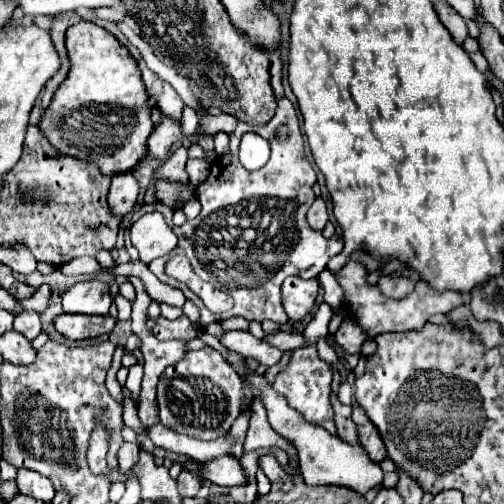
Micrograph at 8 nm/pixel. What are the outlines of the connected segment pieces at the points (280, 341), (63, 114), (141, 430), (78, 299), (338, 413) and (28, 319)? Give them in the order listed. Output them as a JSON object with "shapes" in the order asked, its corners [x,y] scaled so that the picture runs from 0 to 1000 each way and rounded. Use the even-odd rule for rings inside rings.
{"shapes":[[[[565,657],[550,661],[546,669],[542,669],[542,665],[526,665],[526,677],[538,681],[538,685],[546,685],[546,688],[558,692],[558,696],[605,688],[605,681],[609,681],[605,669],[601,669],[601,661],[565,661]]],[[[149,42],[133,58],[129,89],[141,121],[137,153],[89,216],[81,260],[113,300],[192,323],[216,351],[260,339],[292,308],[288,280],[304,260],[296,188],[272,121],[216,62],[177,42]]],[[[246,784],[244,835],[248,843],[260,847],[272,861],[292,861],[294,847],[288,847],[288,843],[276,835],[272,819],[268,802],[258,790]]],[[[200,554],[161,558],[141,565],[125,581],[125,617],[129,621],[165,621],[165,625],[212,625],[220,609],[220,569]]],[[[657,780],[657,804],[665,812],[665,843],[669,843],[669,863],[696,879],[696,883],[712,883],[708,875],[708,851],[700,847],[700,831],[696,831],[696,804],[681,804],[665,780]]],[[[46,617],[30,625],[26,637],[26,653],[38,657],[42,665],[50,665],[58,677],[65,677],[77,661],[81,661],[81,637],[77,625],[69,617]]]]}

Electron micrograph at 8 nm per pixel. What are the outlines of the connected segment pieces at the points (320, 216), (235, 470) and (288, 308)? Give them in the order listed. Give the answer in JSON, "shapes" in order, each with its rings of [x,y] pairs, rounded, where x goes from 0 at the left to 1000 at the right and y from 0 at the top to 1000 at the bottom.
{"shapes":[[[[637,391],[625,395],[625,403],[613,411],[609,438],[613,438],[613,450],[621,458],[641,458],[645,442],[649,442],[649,411],[645,411],[645,399]]],[[[438,903],[419,915],[407,915],[403,927],[395,931],[395,942],[446,970],[458,970],[466,962],[486,962],[486,935],[478,931],[474,915],[458,911],[454,903]]],[[[573,550],[562,562],[562,609],[573,633],[597,637],[605,625],[617,621],[625,609],[625,593],[633,581],[633,558],[629,554],[597,554],[597,550]]]]}

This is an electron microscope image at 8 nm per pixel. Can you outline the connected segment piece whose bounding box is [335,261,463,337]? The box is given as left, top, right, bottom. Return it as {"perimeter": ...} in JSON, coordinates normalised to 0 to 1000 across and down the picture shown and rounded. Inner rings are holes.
{"perimeter":[[[692,518],[688,526],[681,526],[669,542],[665,542],[673,565],[681,569],[685,577],[685,589],[692,593],[692,617],[696,625],[708,633],[708,641],[728,657],[732,669],[744,669],[752,661],[768,661],[768,657],[819,657],[819,653],[835,653],[847,633],[855,625],[867,625],[867,621],[891,621],[899,617],[903,609],[919,605],[919,585],[915,581],[903,581],[903,577],[879,577],[879,581],[867,581],[859,569],[851,569],[843,558],[827,558],[823,562],[823,577],[796,593],[796,597],[776,597],[768,593],[748,565],[728,565],[728,538],[716,522],[704,522],[704,518]]]}

